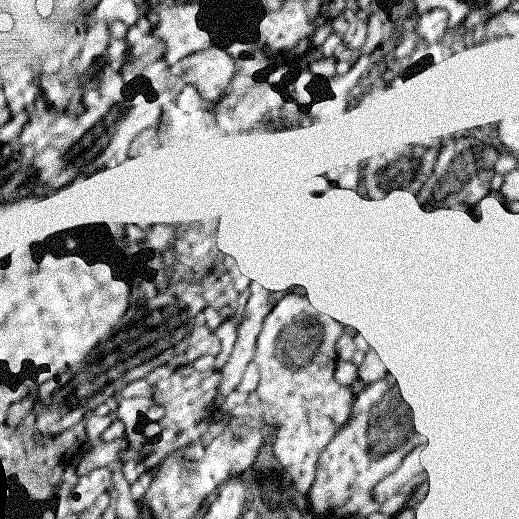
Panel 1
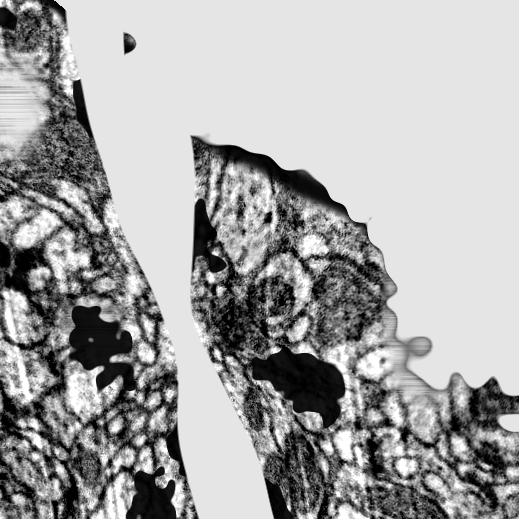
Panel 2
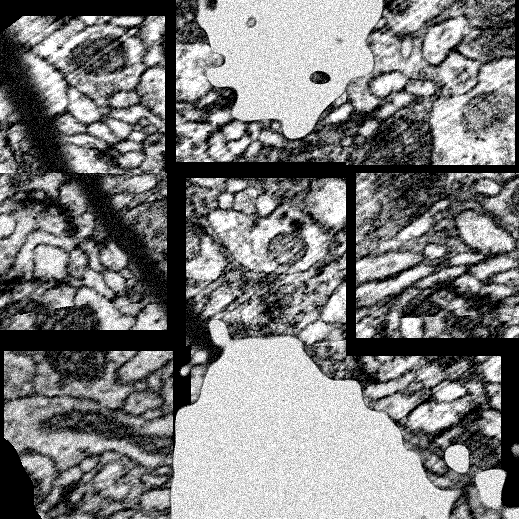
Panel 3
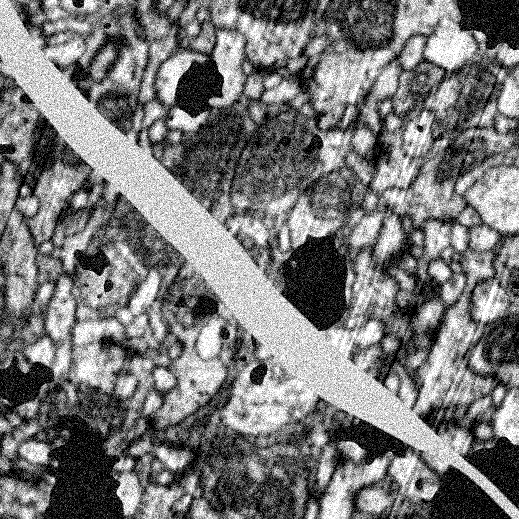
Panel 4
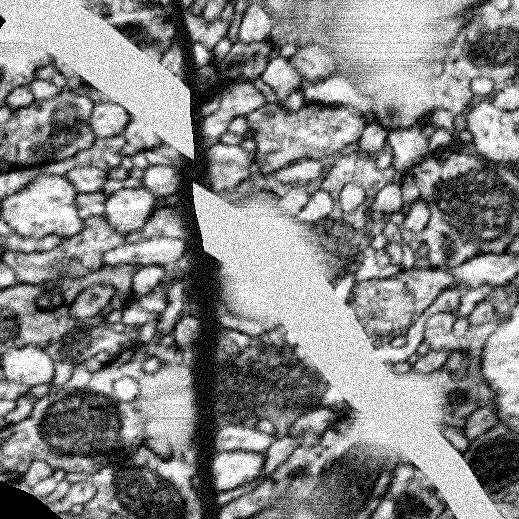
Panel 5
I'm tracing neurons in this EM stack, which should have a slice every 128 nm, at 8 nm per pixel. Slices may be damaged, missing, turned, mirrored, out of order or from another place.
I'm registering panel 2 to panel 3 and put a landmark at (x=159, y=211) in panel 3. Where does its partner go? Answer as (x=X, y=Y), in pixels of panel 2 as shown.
(x=264, y=314)

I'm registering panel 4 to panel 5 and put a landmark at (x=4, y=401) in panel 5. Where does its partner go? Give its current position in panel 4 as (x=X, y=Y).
(x=444, y=3)

